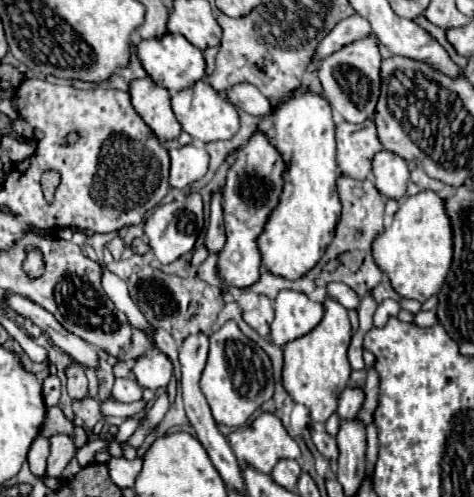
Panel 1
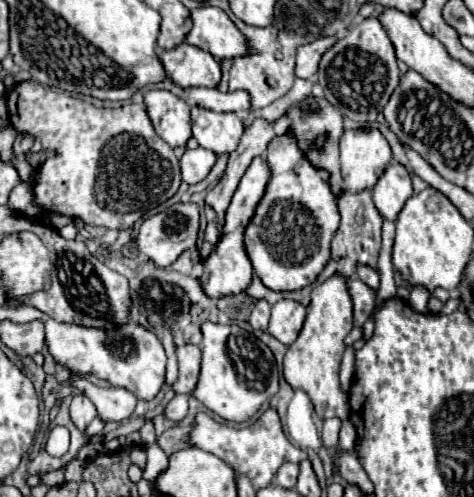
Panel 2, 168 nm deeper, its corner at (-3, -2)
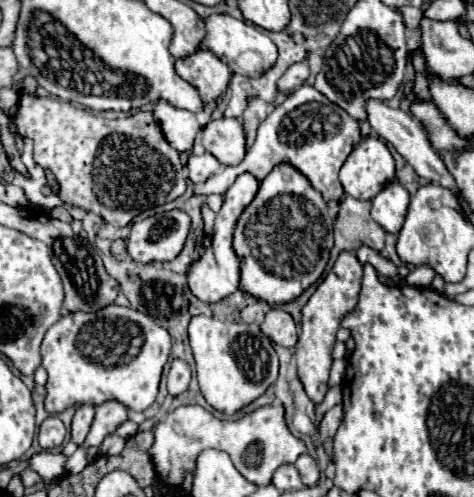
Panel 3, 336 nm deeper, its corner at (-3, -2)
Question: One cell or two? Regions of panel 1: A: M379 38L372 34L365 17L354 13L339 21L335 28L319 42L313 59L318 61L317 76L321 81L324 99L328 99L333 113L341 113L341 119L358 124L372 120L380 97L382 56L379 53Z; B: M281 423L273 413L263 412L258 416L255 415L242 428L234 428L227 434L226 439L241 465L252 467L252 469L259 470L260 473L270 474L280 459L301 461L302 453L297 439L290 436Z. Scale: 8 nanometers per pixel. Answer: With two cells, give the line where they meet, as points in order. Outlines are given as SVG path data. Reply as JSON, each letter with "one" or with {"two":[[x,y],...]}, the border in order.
{"A":{"two":[[371,34],[345,44],[339,50],[335,50],[319,62]]},"B":"one"}

